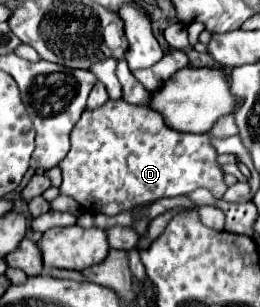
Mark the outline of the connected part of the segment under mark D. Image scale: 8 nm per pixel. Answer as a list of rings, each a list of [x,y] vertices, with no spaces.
[[[108,100],[104,106],[96,110],[84,110],[82,118],[78,120],[78,124],[70,134],[70,142],[72,148],[68,156],[60,162],[62,168],[60,194],[74,198],[88,212],[102,212],[106,216],[116,216],[140,204],[148,204],[158,198],[190,194],[198,188],[210,190],[212,196],[220,200],[226,190],[222,168],[216,162],[218,154],[208,142],[208,136],[174,130],[166,126],[162,114],[152,108],[132,106],[124,100]]]

